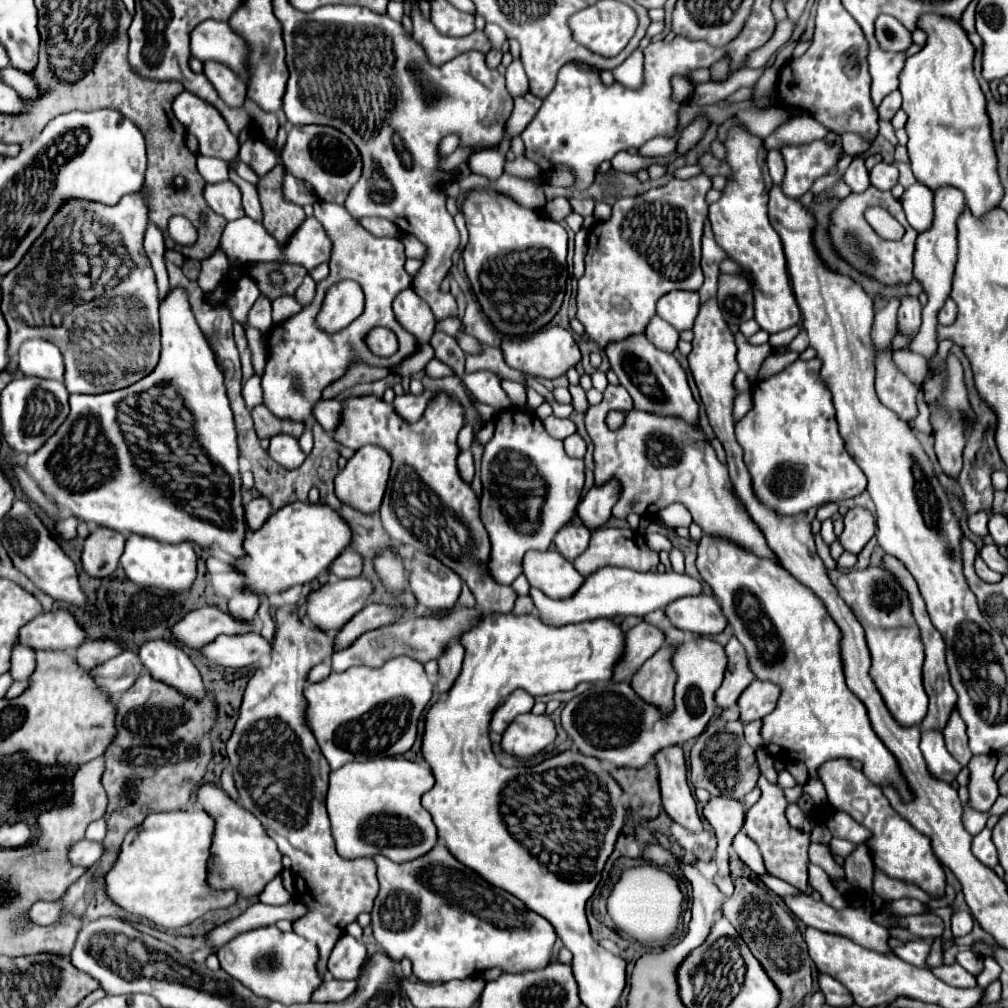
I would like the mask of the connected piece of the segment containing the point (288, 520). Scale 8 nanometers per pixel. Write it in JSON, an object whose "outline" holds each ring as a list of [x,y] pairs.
{"outline":[[[293,502],[273,512],[257,532],[249,532],[243,544],[249,562],[235,560],[235,566],[245,578],[245,588],[257,594],[275,594],[317,578],[351,544],[351,536],[353,532],[347,520],[329,504]]]}

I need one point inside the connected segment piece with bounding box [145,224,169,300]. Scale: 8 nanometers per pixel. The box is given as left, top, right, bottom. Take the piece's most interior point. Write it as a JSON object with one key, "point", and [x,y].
{"point":[154,244]}

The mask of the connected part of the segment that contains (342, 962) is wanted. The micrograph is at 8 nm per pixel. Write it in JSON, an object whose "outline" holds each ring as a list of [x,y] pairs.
{"outline":[[[343,934],[327,962],[327,970],[335,980],[357,980],[367,962],[365,944],[349,934]]]}

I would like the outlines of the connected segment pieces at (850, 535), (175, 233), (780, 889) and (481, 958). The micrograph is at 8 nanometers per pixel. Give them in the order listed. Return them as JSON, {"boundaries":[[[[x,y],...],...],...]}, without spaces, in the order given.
{"boundaries":[[[[855,506],[845,514],[845,530],[841,534],[841,544],[845,550],[859,554],[863,550],[863,546],[875,536],[877,532],[877,524],[875,518],[869,510]]],[[[173,216],[169,220],[169,234],[177,244],[183,244],[183,246],[189,246],[197,240],[197,230],[183,216]]],[[[769,873],[758,876],[762,882],[771,890],[771,892],[775,892],[775,894],[779,894],[779,896],[785,896],[785,892],[797,892],[793,886],[789,886],[789,884],[785,884],[783,880],[777,880],[775,876],[770,875]]],[[[437,844],[433,852],[405,864],[393,864],[385,856],[375,856],[375,862],[381,888],[371,910],[373,936],[393,960],[409,958],[413,962],[413,974],[421,982],[469,978],[495,966],[503,968],[505,972],[527,972],[545,968],[545,964],[549,964],[549,956],[557,940],[553,926],[543,916],[525,908],[519,898],[491,886],[479,874],[463,866],[443,844]]]]}

